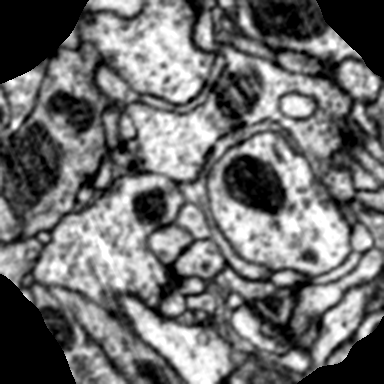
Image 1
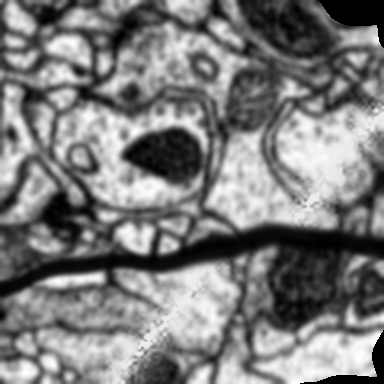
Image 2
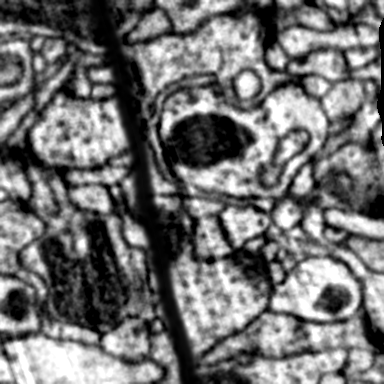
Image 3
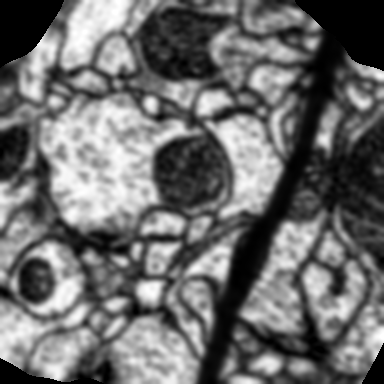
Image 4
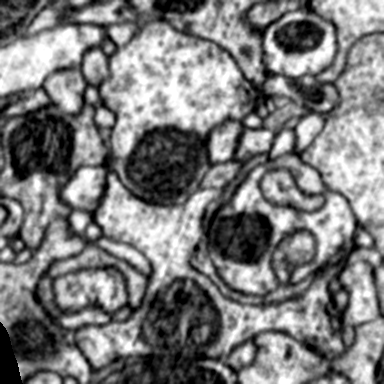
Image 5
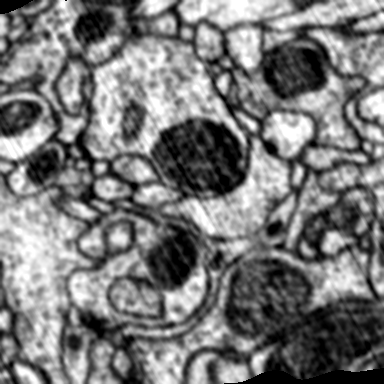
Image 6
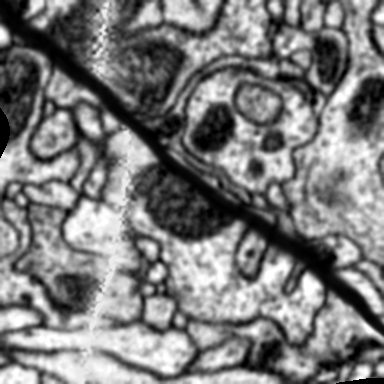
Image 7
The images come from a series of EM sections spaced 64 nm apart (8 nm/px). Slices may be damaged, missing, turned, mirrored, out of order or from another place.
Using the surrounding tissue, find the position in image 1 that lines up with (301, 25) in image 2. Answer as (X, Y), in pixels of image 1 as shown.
(269, 4)

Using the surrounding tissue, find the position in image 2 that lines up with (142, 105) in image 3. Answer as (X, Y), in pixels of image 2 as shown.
(225, 111)

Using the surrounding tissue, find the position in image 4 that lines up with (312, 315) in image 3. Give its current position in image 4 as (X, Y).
(32, 254)

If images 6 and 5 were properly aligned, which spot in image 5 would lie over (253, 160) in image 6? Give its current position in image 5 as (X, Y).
(122, 197)

